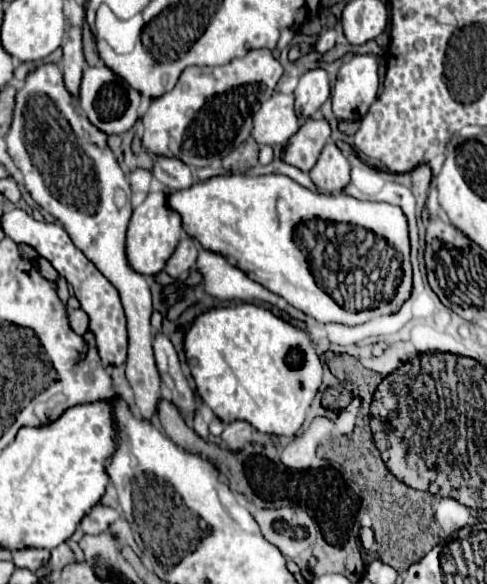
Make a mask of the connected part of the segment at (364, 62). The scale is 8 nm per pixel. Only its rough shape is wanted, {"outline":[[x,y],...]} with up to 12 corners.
{"outline":[[353,55],[333,87],[337,119],[361,119],[379,89],[379,59]]}

